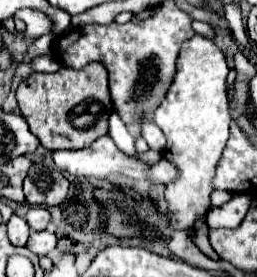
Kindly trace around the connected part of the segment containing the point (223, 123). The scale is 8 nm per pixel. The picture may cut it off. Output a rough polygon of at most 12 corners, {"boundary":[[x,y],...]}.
{"boundary":[[215,41],[181,45],[153,121],[179,171],[165,187],[173,231],[211,209],[231,123]]}

